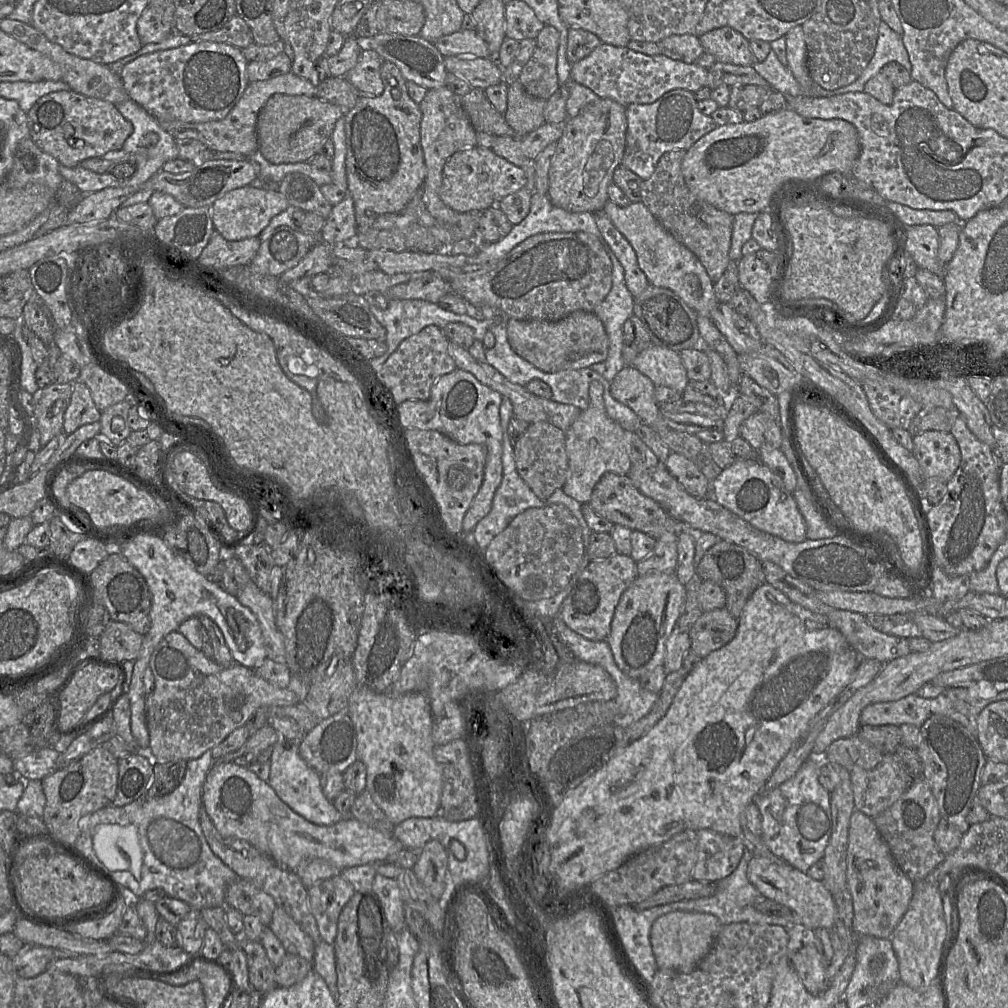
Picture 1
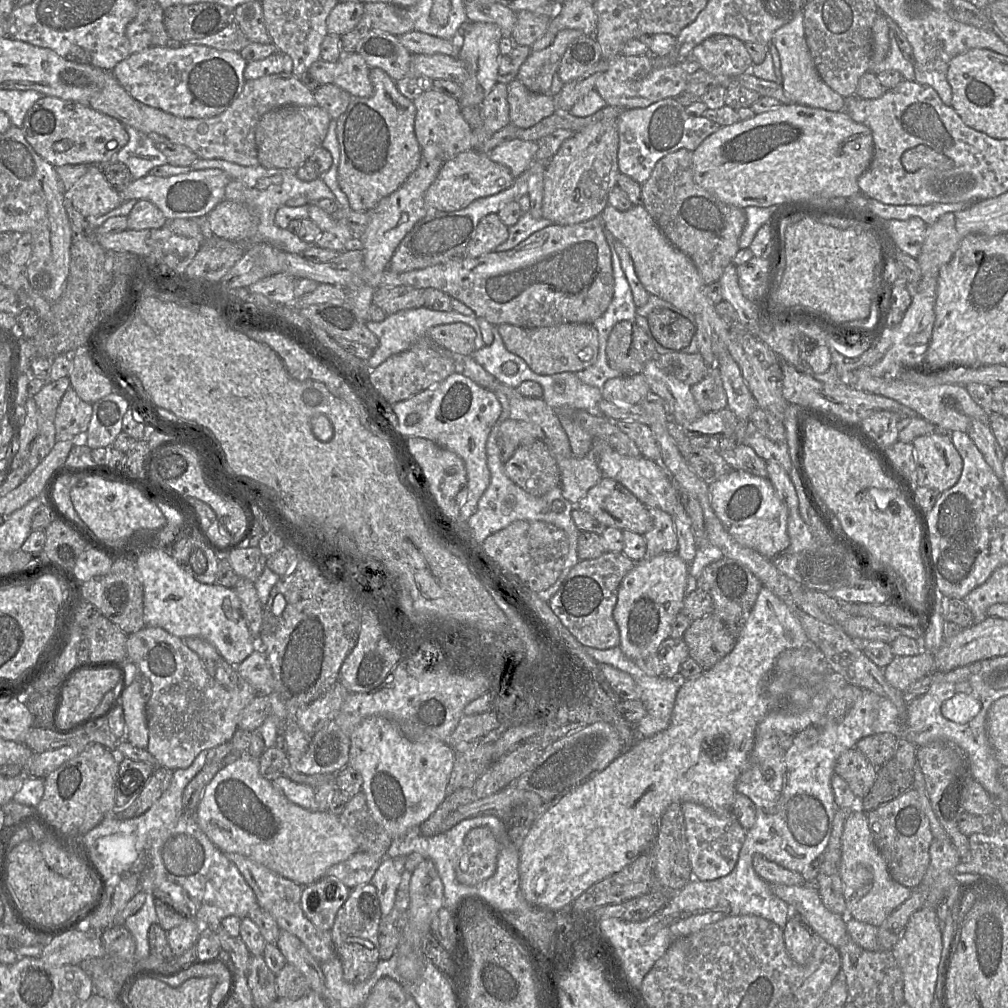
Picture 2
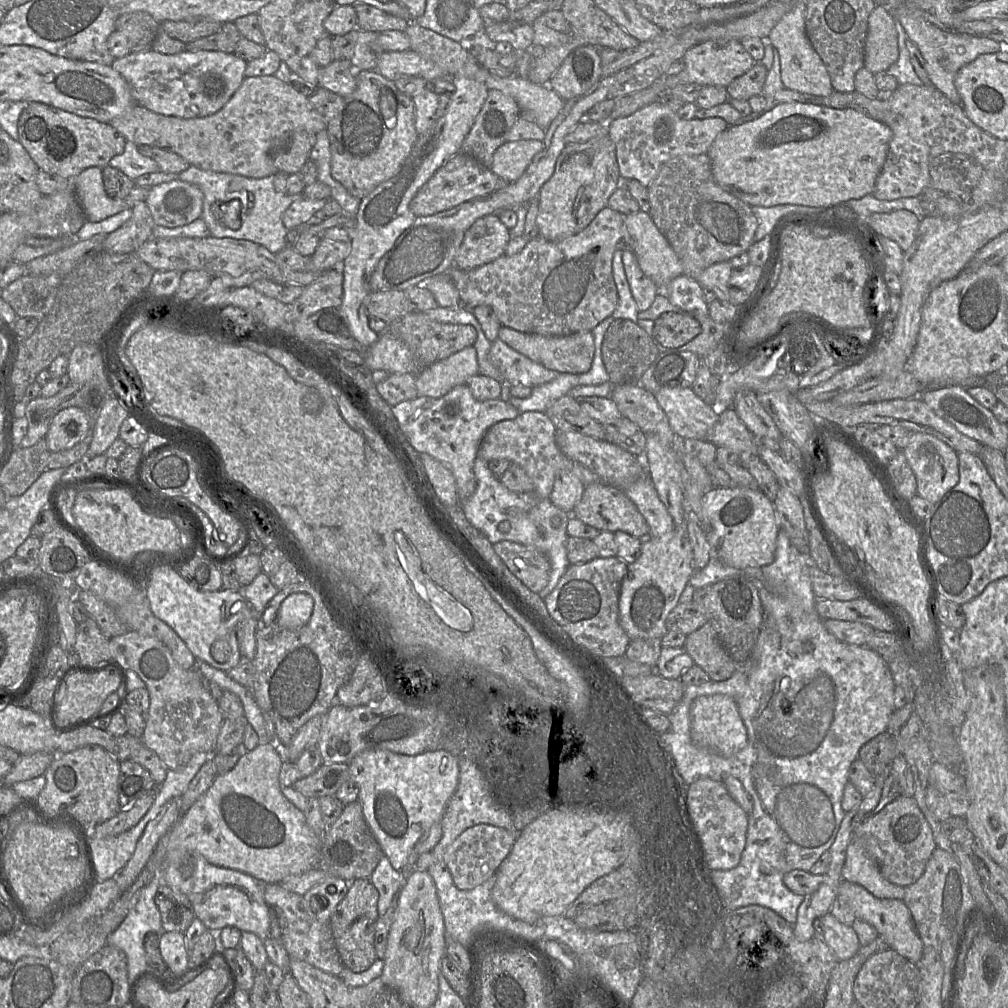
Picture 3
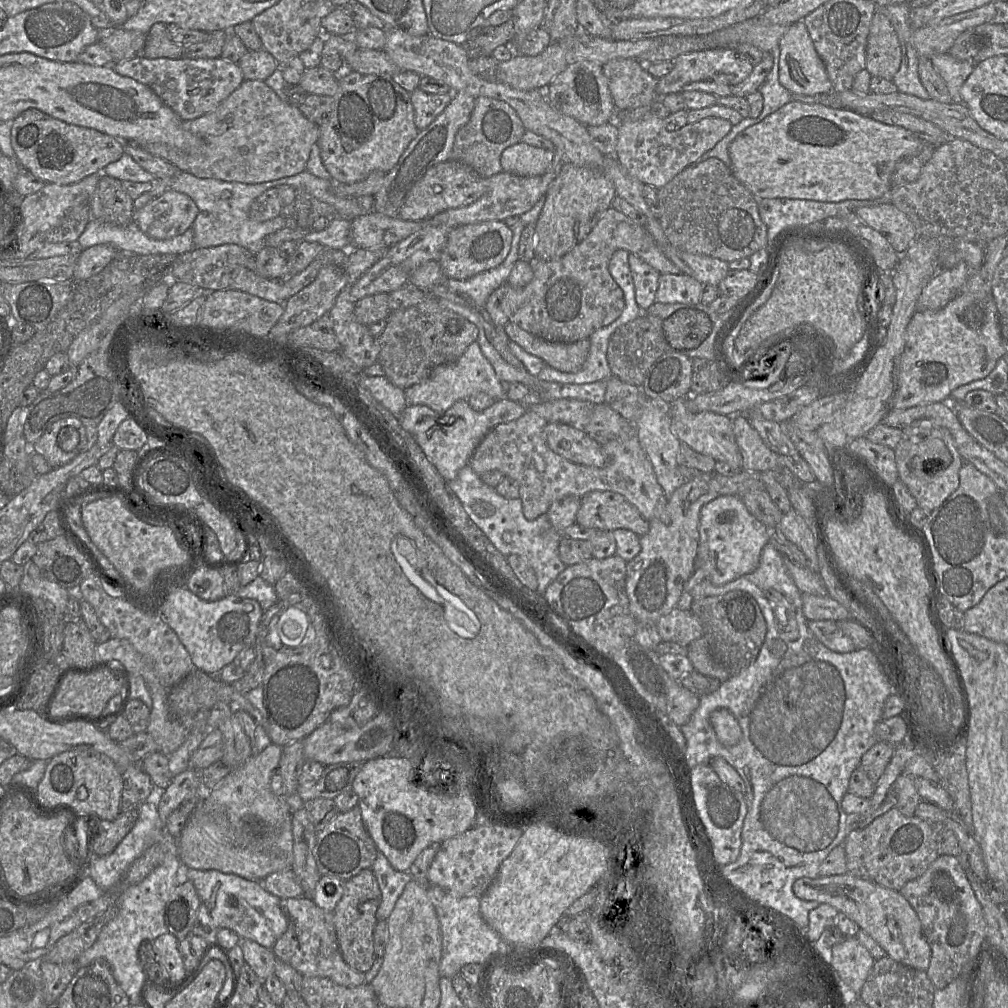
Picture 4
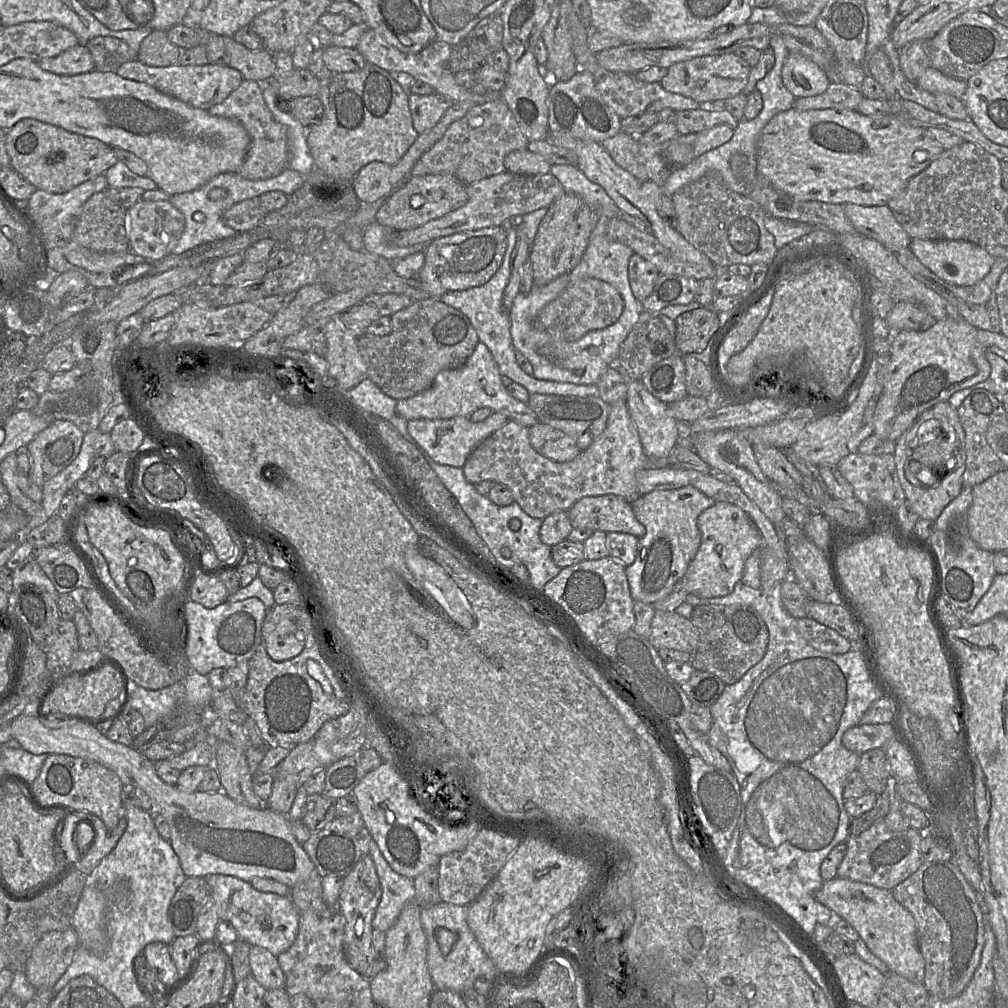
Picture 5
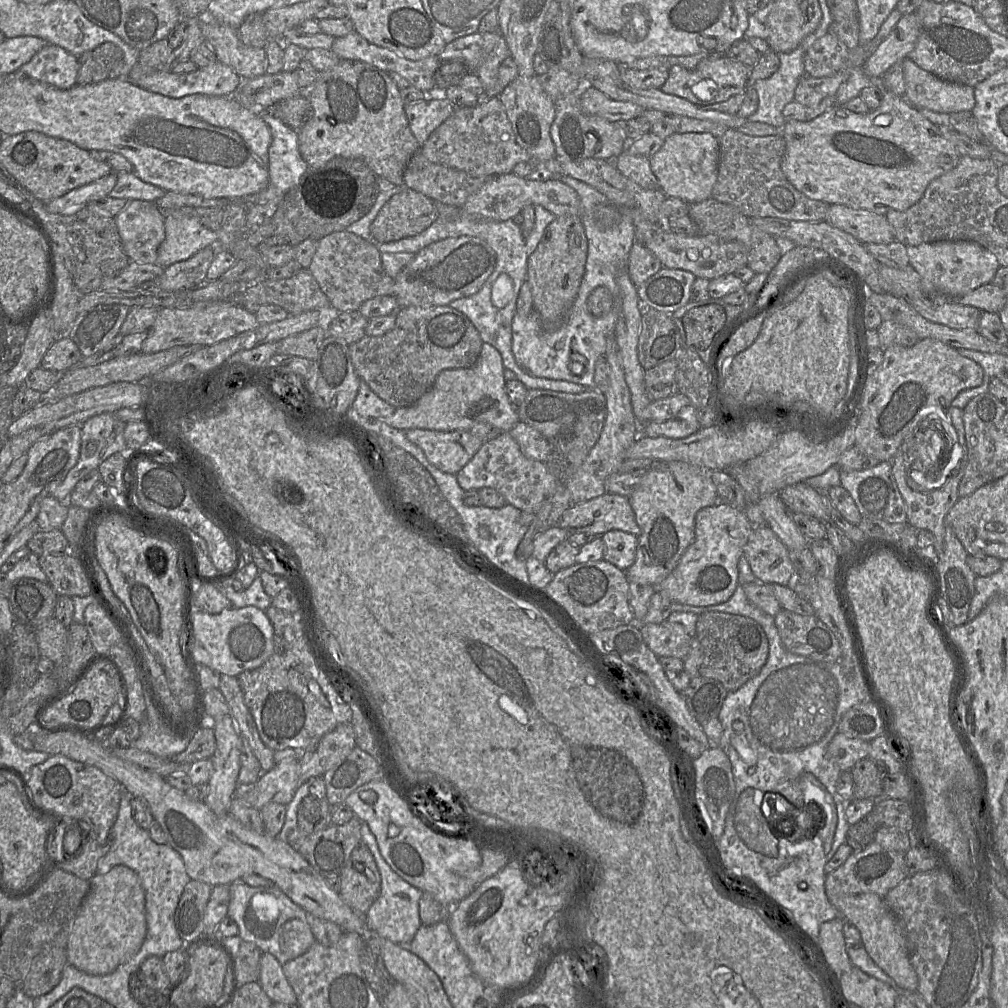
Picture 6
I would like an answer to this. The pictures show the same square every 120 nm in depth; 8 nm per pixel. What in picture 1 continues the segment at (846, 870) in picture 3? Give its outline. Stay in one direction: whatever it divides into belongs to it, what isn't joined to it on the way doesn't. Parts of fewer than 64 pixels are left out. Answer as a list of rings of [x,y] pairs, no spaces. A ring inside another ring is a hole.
[[[855,809],[850,818],[847,848],[847,885],[853,898],[854,930],[858,935],[890,938],[906,913],[914,882],[896,863],[873,818]]]

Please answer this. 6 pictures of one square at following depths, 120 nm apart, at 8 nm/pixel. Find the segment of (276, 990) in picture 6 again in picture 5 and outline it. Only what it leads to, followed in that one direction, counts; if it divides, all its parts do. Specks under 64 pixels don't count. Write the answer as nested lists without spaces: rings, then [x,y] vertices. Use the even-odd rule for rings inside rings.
[[[251,946],[249,952],[251,975],[266,990],[285,989],[286,979],[278,959],[267,949]]]

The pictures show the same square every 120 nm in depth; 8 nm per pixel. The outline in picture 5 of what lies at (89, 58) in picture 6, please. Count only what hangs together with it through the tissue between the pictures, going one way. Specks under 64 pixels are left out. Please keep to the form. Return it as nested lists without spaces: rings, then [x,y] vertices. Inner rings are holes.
[[[94,37],[87,42],[86,47],[93,57],[94,70],[100,72],[116,73],[122,64],[137,60],[137,54],[129,45],[115,37]]]

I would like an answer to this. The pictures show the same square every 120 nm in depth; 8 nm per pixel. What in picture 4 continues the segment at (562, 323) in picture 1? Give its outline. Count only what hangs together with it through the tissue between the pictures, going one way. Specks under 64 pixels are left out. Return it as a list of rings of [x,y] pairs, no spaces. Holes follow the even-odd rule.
[[[508,322],[504,331],[509,339],[527,353],[541,358],[547,365],[562,372],[578,372],[584,365],[590,350],[588,338],[572,342],[549,342],[532,335],[518,325]]]

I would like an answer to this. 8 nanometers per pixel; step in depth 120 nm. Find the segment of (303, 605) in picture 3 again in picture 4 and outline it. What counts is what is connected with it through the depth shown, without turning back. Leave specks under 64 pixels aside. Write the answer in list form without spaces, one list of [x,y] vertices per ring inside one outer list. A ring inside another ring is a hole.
[[[286,607],[271,619],[266,637],[268,646],[276,650],[291,649],[310,644],[315,639],[315,629],[301,609]]]

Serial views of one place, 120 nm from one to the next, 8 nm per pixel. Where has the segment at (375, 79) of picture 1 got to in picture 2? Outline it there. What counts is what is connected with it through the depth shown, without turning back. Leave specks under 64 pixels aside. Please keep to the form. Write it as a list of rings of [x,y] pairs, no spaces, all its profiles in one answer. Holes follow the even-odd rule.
[[[343,54],[338,62],[339,73],[333,82],[335,85],[352,97],[369,97],[373,94],[373,85],[369,79],[370,67],[360,54]]]

